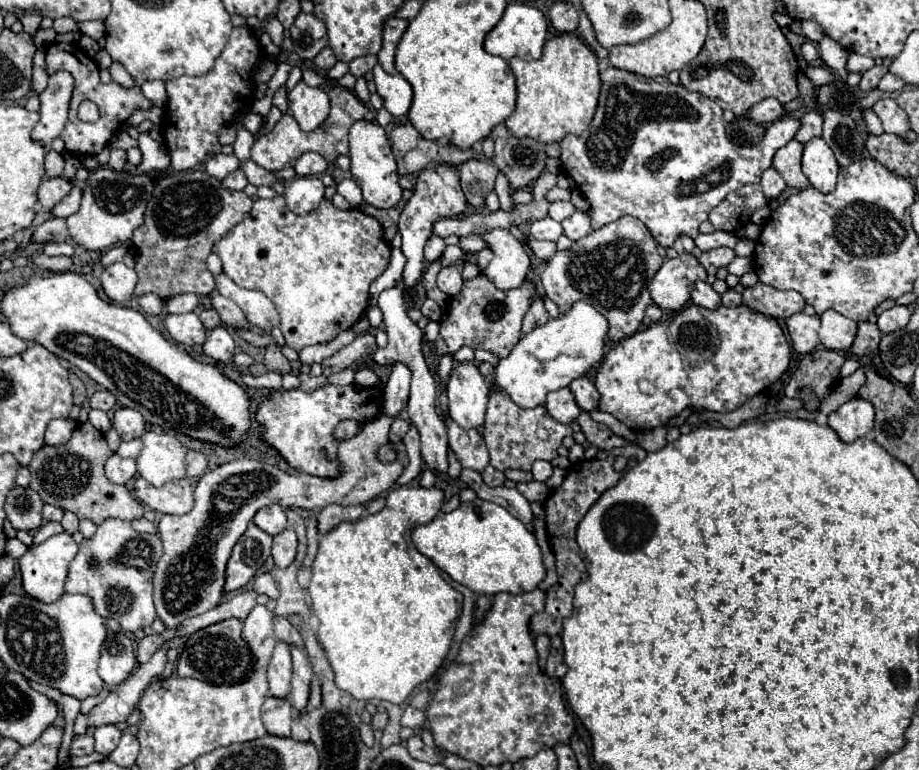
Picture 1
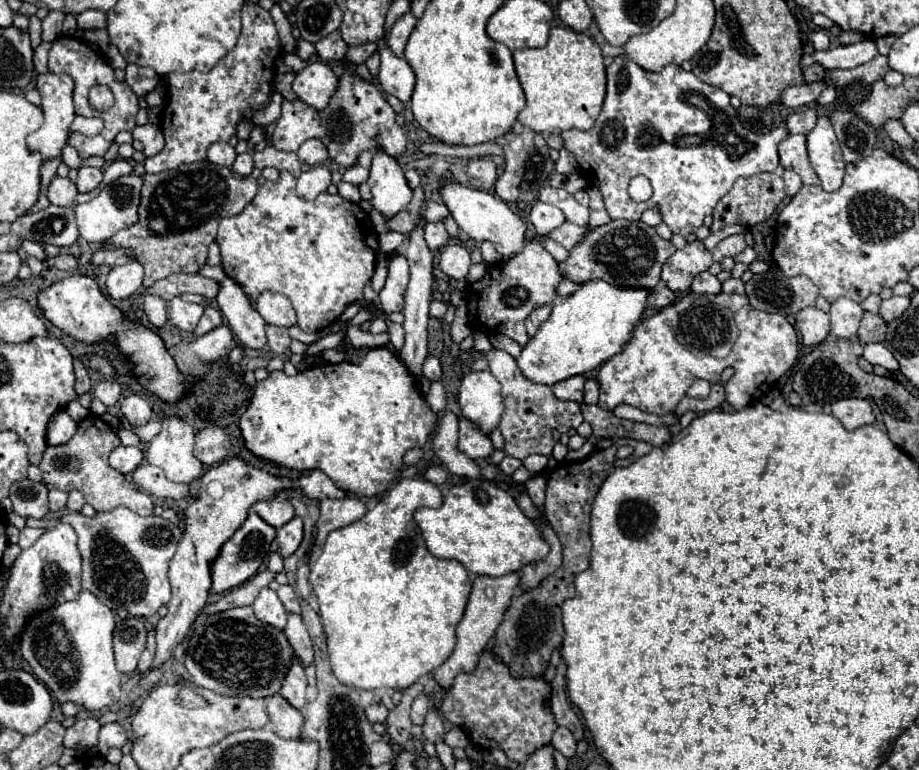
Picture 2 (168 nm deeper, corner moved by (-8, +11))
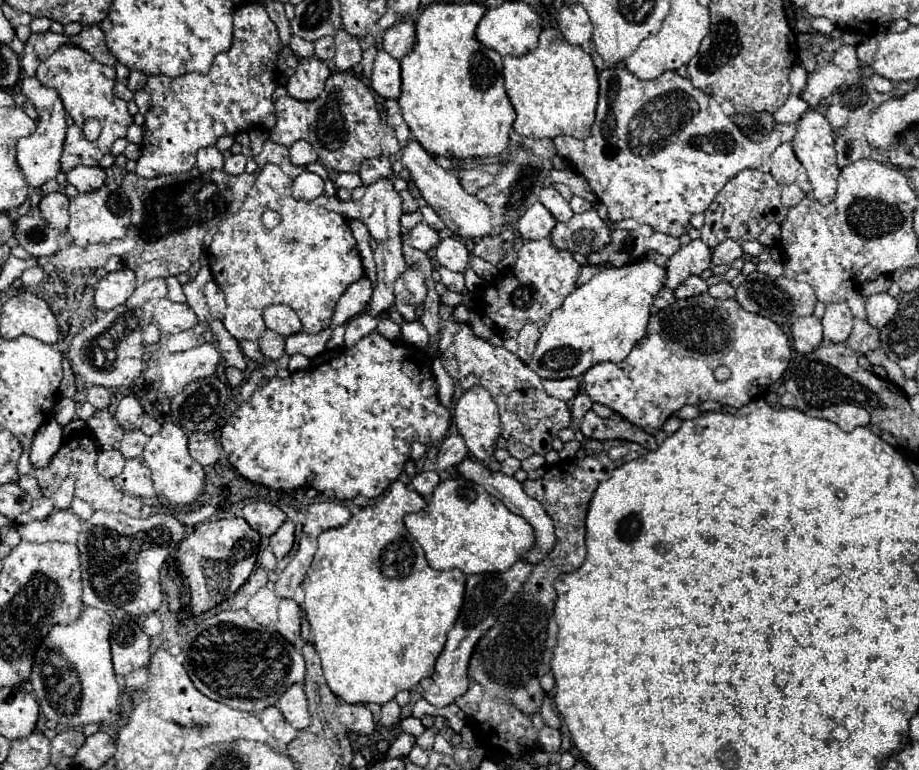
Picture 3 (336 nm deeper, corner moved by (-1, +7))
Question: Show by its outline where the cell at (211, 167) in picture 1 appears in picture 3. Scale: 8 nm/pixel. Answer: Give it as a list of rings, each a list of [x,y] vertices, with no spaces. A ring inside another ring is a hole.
[[[207,146],[207,148],[201,148],[197,152],[197,166],[207,172],[207,170],[223,170],[223,154],[219,152],[219,148],[215,146]]]

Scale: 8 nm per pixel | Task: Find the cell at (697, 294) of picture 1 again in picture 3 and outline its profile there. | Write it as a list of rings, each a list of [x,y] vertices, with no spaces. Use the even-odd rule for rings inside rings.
[[[689,276],[683,284],[677,286],[675,296],[677,298],[689,298],[689,296],[699,296],[703,292],[707,292],[707,282],[701,276]]]

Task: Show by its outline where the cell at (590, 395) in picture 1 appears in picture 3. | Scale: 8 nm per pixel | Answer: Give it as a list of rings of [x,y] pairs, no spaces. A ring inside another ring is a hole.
[[[579,392],[579,394],[573,398],[573,402],[571,402],[571,410],[573,410],[573,414],[575,414],[577,420],[579,420],[583,414],[587,414],[591,408],[593,408],[593,402],[589,400],[589,396],[587,396],[585,392]]]

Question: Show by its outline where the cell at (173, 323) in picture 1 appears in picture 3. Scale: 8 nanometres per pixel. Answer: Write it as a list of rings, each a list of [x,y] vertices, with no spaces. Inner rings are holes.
[[[163,298],[155,306],[153,322],[163,334],[175,334],[193,328],[193,324],[197,322],[197,314],[187,304],[175,304],[169,298]]]

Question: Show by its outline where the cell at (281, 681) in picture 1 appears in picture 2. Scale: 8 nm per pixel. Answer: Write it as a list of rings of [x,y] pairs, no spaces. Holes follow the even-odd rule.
[[[294,660],[294,664],[290,666],[286,678],[284,678],[284,684],[282,684],[282,690],[280,690],[280,696],[286,698],[296,710],[304,710],[306,706],[306,674],[304,674],[304,668],[298,660]]]

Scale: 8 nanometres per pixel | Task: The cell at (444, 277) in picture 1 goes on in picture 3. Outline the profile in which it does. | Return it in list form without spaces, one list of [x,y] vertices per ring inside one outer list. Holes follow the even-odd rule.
[[[443,238],[439,246],[435,248],[435,260],[441,268],[447,268],[451,272],[463,272],[467,268],[469,254],[465,250],[465,244],[457,238]]]

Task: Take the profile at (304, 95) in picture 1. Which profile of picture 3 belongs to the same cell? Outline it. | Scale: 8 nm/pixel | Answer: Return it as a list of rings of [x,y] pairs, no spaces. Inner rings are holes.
[[[315,56],[299,62],[295,74],[289,78],[287,92],[297,100],[315,100],[321,96],[325,80],[329,78],[329,68]]]

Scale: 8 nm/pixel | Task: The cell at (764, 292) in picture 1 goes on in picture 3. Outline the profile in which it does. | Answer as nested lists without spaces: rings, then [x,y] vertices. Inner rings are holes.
[[[761,272],[747,274],[745,282],[737,288],[737,302],[747,312],[755,312],[755,314],[761,314],[765,318],[771,318],[779,326],[791,326],[795,318],[813,314],[815,300],[817,300],[815,292],[809,284],[803,284],[799,280],[791,280],[791,278],[785,278],[785,276],[771,278],[771,276],[765,276]]]

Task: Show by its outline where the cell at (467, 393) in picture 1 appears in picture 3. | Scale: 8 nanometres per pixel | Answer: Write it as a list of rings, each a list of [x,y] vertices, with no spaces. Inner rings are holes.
[[[473,386],[457,398],[455,424],[465,438],[469,450],[477,458],[489,458],[493,454],[493,442],[501,434],[497,402],[483,386]]]

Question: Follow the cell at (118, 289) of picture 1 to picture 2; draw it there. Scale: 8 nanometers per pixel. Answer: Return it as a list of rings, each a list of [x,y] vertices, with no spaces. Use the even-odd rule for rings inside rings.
[[[132,260],[124,266],[114,266],[110,270],[106,278],[106,290],[114,300],[130,298],[142,286],[142,278],[144,278],[144,268],[140,266],[140,262]]]

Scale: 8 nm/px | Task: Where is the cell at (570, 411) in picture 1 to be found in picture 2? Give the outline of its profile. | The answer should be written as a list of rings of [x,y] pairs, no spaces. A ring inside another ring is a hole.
[[[572,376],[568,380],[556,382],[552,386],[552,392],[560,398],[560,400],[574,400],[574,402],[582,402],[584,398],[584,376]]]

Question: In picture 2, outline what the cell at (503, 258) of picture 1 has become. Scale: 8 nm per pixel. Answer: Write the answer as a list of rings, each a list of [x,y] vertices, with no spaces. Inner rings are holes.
[[[440,178],[440,196],[442,196],[446,208],[450,210],[450,216],[456,220],[458,228],[462,232],[466,232],[476,242],[492,240],[496,244],[496,250],[502,254],[504,260],[516,256],[524,248],[526,226],[524,226],[522,218],[506,202],[502,202],[498,196],[494,196],[492,192],[484,192],[484,190],[464,186],[464,184],[454,182],[454,180]]]

